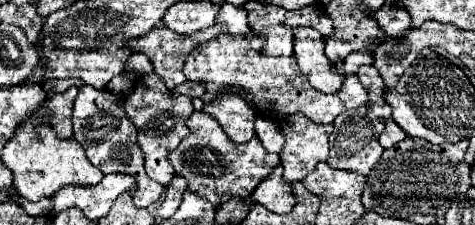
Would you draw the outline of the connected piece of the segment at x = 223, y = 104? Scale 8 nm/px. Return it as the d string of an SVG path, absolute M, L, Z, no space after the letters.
M228 95L218 101L206 103L204 111L216 117L220 127L236 143L250 141L254 137L254 111L238 95Z

